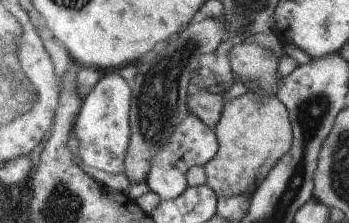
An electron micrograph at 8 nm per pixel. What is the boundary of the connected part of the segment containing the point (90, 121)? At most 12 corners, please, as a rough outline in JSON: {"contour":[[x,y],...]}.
{"contour":[[107,72],[74,132],[87,166],[125,172],[133,85]]}

